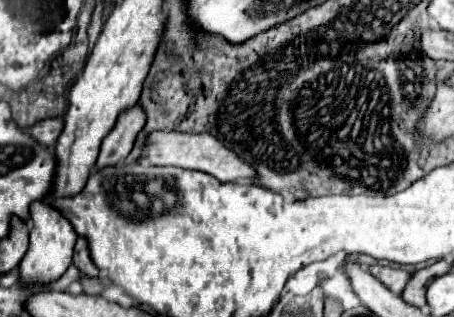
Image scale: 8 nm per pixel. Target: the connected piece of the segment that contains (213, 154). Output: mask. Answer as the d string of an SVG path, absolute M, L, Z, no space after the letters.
M154 131L150 133L148 141L148 159L152 165L172 165L172 167L182 167L182 169L194 169L208 173L216 177L222 183L228 181L244 181L244 183L254 183L256 171L240 159L234 151L224 147L214 135L210 133L180 133L180 131Z

